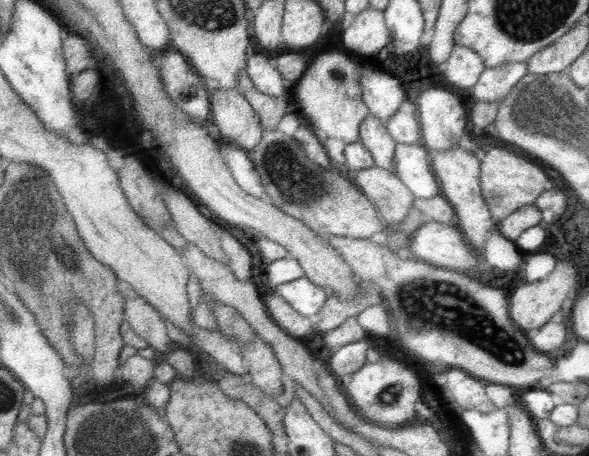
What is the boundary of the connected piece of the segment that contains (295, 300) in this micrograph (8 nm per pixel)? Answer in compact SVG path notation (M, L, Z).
M306 277L276 285L274 293L284 297L284 301L288 301L288 305L292 305L292 309L302 317L318 315L318 311L322 309L324 301L330 295L322 287L316 287L314 283L310 283Z

